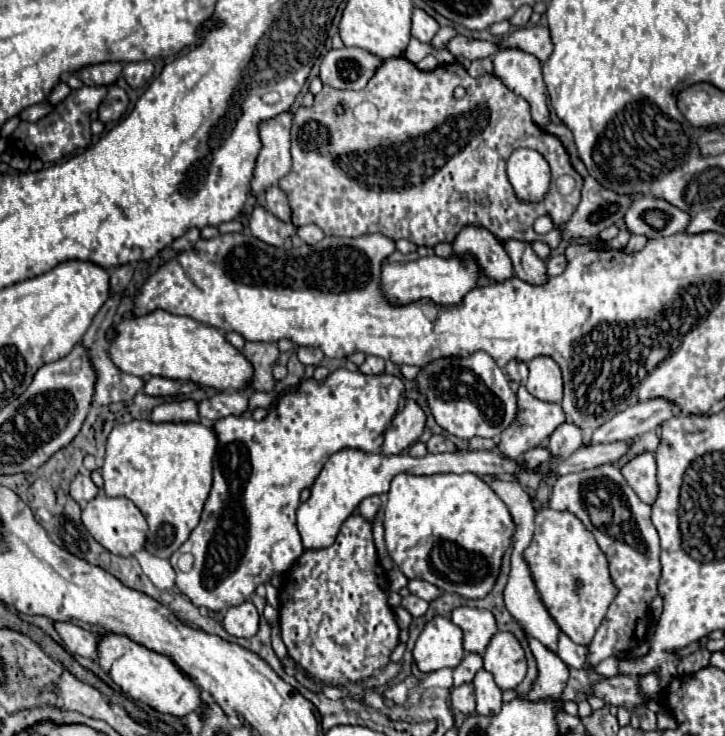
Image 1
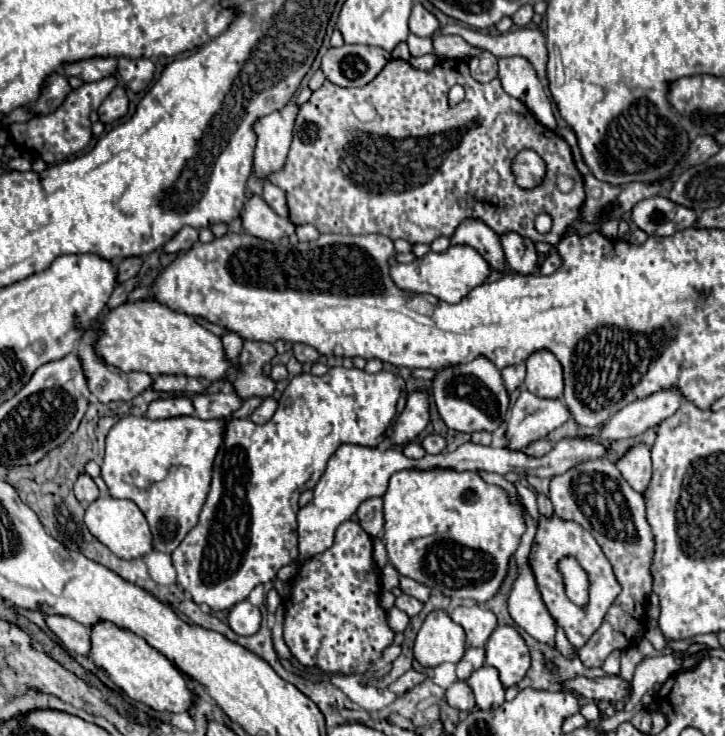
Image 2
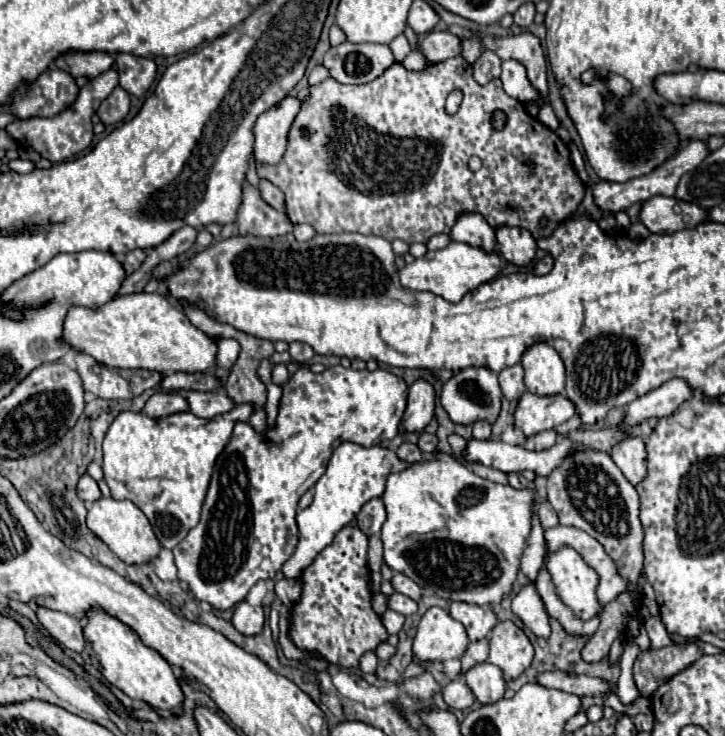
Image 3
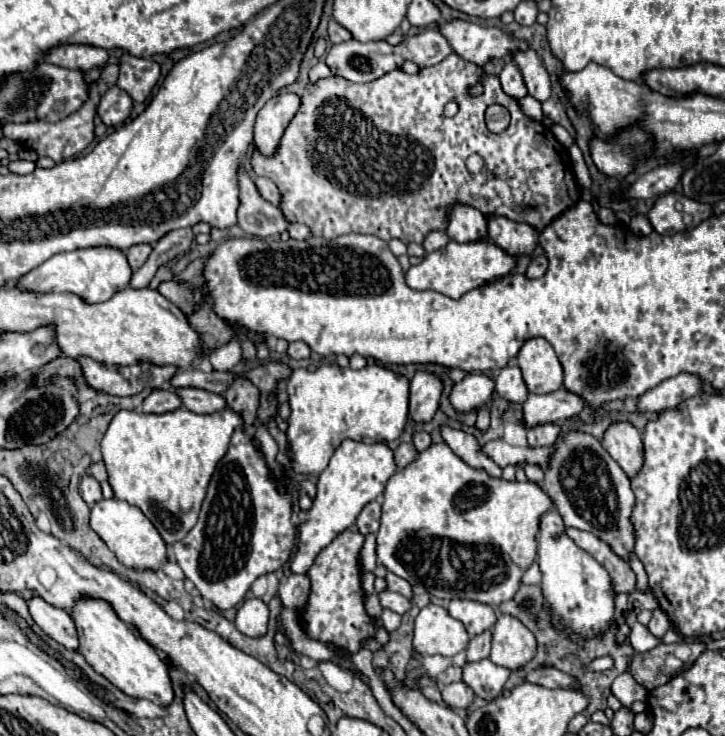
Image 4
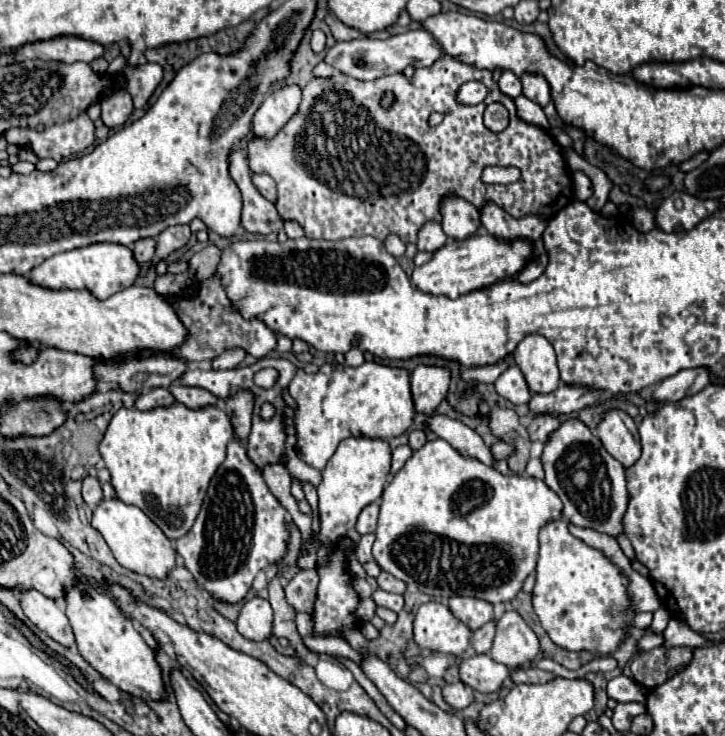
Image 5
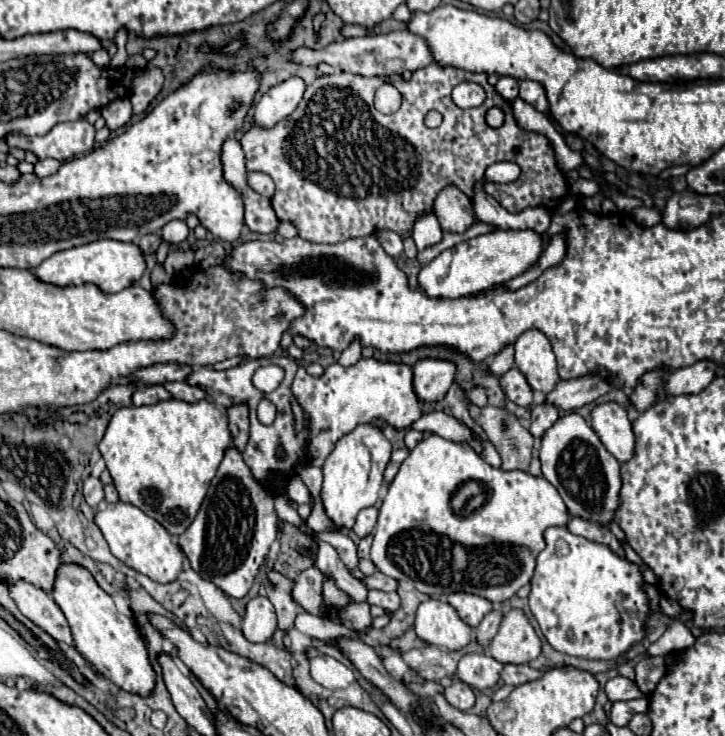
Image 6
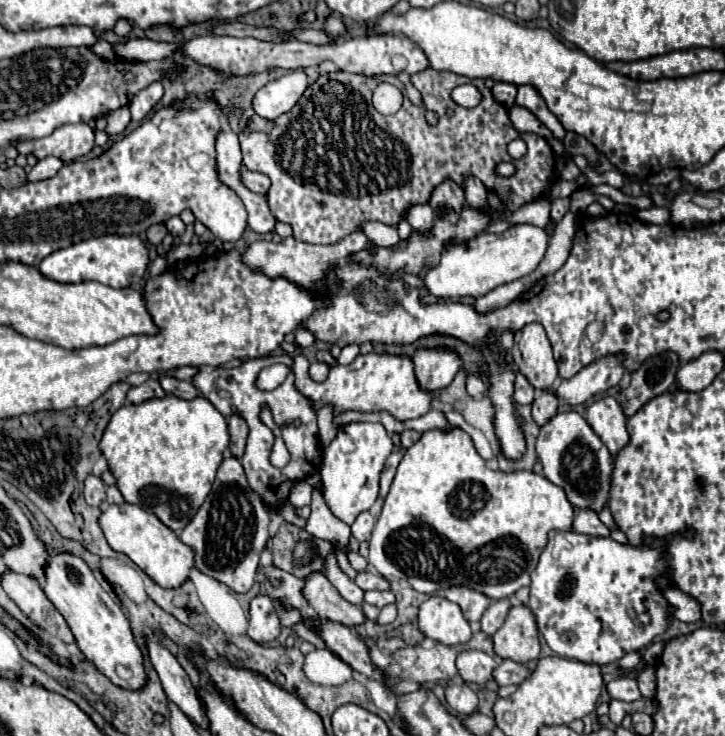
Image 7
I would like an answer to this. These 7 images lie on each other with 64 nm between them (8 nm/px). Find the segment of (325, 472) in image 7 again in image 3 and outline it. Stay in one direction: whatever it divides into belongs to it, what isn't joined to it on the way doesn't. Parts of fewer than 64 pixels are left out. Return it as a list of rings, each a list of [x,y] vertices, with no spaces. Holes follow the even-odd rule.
[[[342,442],[334,450],[326,472],[314,486],[314,502],[306,510],[296,512],[300,542],[296,546],[296,552],[281,569],[282,574],[286,578],[298,578],[300,572],[304,572],[304,568],[308,568],[308,564],[312,564],[316,554],[322,552],[328,544],[332,544],[336,532],[340,528],[348,526],[356,518],[356,514],[360,512],[364,502],[382,496],[386,478],[392,472],[400,472],[404,466],[406,466],[406,462],[402,462],[396,456],[396,452],[392,452],[384,446],[366,448],[366,446],[360,446],[354,442]]]

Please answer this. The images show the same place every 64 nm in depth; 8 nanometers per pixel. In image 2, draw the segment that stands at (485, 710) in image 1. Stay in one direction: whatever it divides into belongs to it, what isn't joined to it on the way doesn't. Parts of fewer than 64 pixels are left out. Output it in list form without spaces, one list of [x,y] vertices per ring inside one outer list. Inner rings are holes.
[[[482,666],[472,676],[466,680],[476,696],[476,704],[480,710],[490,710],[498,708],[504,702],[504,686],[498,678],[496,668],[492,666]]]

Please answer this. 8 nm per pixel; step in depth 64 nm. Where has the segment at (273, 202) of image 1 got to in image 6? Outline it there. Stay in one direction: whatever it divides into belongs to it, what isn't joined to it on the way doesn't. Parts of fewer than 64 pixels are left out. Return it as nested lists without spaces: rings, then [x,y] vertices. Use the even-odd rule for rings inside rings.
[[[248,172],[248,186],[266,198],[274,194],[274,180],[264,172]]]

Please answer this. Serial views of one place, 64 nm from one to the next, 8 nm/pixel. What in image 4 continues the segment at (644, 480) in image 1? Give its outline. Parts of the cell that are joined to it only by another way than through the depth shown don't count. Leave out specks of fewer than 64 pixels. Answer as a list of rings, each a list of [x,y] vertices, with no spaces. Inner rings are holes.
[[[612,422],[602,438],[608,454],[622,466],[628,476],[638,474],[644,454],[642,454],[642,434],[630,422]]]

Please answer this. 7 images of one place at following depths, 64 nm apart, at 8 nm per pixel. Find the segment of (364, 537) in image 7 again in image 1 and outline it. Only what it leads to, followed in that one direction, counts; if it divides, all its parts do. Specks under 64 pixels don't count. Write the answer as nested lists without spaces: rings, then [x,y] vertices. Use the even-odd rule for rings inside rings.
[[[368,496],[368,498],[364,498],[364,500],[360,502],[360,506],[358,506],[360,516],[364,516],[370,524],[374,522],[374,518],[376,518],[376,514],[378,514],[380,510],[382,510],[380,496]]]

